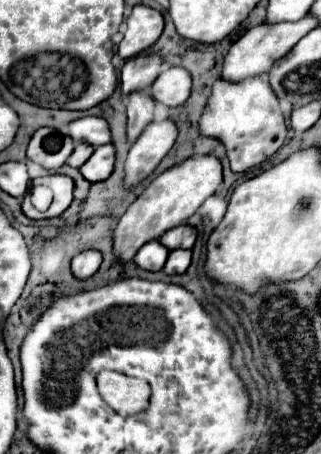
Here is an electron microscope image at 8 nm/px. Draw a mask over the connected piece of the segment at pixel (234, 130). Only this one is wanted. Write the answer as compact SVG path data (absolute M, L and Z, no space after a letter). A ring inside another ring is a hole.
M262 74L244 82L224 82L224 78L218 78L200 118L200 132L218 138L226 146L234 172L244 172L270 158L284 144L286 122L278 98L272 94L272 86L268 86L268 76Z

